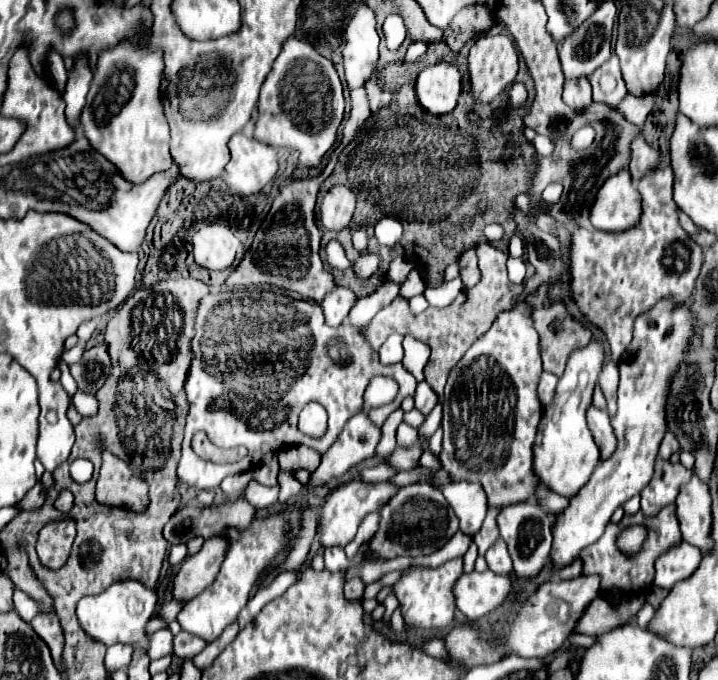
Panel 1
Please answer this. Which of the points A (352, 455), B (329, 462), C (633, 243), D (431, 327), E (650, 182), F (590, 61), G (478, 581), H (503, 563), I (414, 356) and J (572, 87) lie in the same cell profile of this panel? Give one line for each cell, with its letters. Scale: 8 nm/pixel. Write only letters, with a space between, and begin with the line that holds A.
A B
C E
D
F
G
H
I
J

